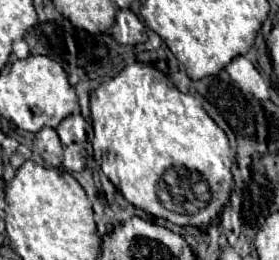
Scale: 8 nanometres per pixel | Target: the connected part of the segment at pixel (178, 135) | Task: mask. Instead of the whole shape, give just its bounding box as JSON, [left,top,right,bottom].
[91,63,233,225]

